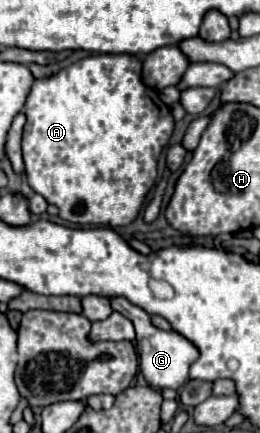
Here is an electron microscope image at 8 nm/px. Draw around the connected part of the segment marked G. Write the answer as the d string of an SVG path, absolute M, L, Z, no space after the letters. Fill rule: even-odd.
M112 298L112 308L130 318L132 324L134 324L140 372L146 378L146 382L156 390L164 390L164 388L178 390L188 380L188 370L190 370L190 364L198 358L198 348L190 340L186 340L184 336L180 336L174 330L166 332L166 330L156 328L150 322L150 316L142 308L130 304L126 298Z

